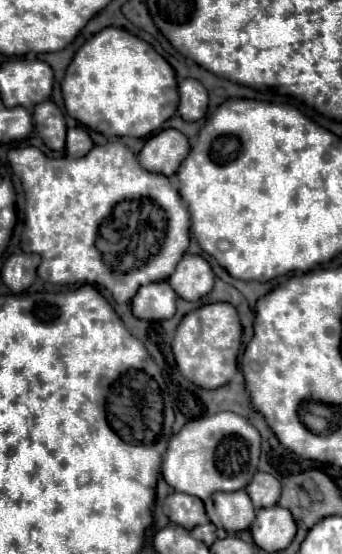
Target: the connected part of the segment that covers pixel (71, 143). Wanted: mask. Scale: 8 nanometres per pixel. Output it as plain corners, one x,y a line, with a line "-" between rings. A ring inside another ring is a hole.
75,126
67,132
67,146
65,146
65,154
69,158
81,158
85,156
89,150
93,148
93,140
89,138
87,130
83,126

